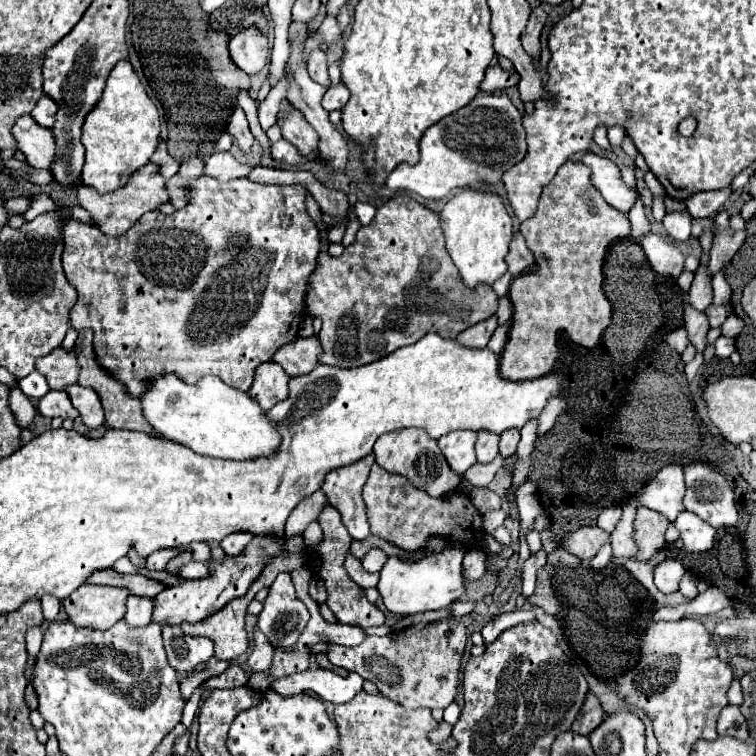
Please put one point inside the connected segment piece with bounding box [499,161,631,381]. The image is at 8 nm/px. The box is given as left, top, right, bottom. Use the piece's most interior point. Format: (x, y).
(572, 227)

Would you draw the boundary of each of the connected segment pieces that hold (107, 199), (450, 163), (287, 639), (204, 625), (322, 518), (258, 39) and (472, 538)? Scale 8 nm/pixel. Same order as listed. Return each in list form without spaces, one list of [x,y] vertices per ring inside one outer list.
[[[147,163],[145,167],[141,167],[137,173],[131,175],[127,185],[123,185],[121,189],[117,189],[113,193],[99,195],[97,191],[93,191],[85,185],[77,185],[75,189],[77,189],[79,205],[89,213],[93,225],[97,225],[101,229],[101,233],[105,233],[105,235],[123,235],[123,233],[127,233],[127,229],[131,229],[143,213],[153,211],[161,203],[169,201],[169,195],[167,195],[167,189],[165,189],[165,179],[159,175],[155,163]]]
[[[479,93],[471,103],[467,103],[457,113],[447,115],[445,119],[433,123],[419,141],[419,163],[399,163],[391,175],[385,179],[385,187],[395,191],[407,191],[417,193],[425,199],[443,199],[449,195],[455,187],[473,187],[475,183],[497,183],[501,181],[501,175],[519,163],[525,157],[527,145],[525,145],[525,129],[521,125],[521,113],[511,103],[511,99],[505,93]]]
[[[279,573],[263,603],[263,611],[259,613],[257,629],[269,639],[273,649],[293,651],[307,621],[309,611],[295,595],[291,573]]]
[[[249,589],[243,597],[229,603],[229,607],[223,607],[217,611],[217,615],[211,615],[209,619],[189,625],[187,635],[193,637],[209,637],[215,643],[215,657],[223,661],[233,661],[239,655],[249,651],[249,639],[245,629],[245,617],[247,617],[247,605],[253,601],[253,591]]]
[[[325,505],[319,513],[319,523],[329,523],[329,531],[325,531],[325,537],[309,551],[309,559],[307,559],[307,567],[313,571],[313,575],[317,575],[323,583],[323,587],[327,589],[327,605],[333,611],[333,615],[337,617],[339,623],[349,623],[349,625],[359,625],[363,629],[373,627],[373,625],[383,625],[385,623],[385,615],[365,599],[363,589],[347,575],[343,563],[345,557],[349,555],[349,547],[353,537],[349,535],[349,531],[345,529],[341,515],[335,507]]]
[[[247,27],[229,39],[231,59],[245,73],[259,73],[269,55],[269,41],[257,27]]]
[[[377,463],[371,467],[369,481],[363,487],[363,499],[367,505],[371,533],[405,551],[421,549],[433,535],[449,537],[453,533],[455,533],[455,543],[461,543],[465,547],[479,547],[485,535],[483,525],[481,525],[481,515],[471,505],[467,495],[455,493],[455,499],[429,497],[425,495],[425,491],[415,489],[409,483],[409,479],[405,479],[403,475],[387,473]]]

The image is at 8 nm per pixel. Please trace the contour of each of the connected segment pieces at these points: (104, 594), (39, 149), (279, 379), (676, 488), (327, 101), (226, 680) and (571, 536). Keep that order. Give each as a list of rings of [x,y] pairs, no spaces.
[[[81,585],[63,601],[67,619],[77,627],[109,629],[125,613],[129,591],[101,585]]]
[[[23,115],[17,119],[13,127],[13,135],[19,143],[19,151],[27,155],[27,163],[33,169],[51,169],[55,161],[55,137],[51,129],[41,127],[31,115]]]
[[[273,361],[261,363],[255,369],[255,379],[249,389],[249,397],[253,401],[257,401],[263,411],[269,411],[275,403],[279,403],[287,397],[289,379],[291,377],[283,371],[283,367],[279,363],[273,363]]]
[[[669,465],[663,467],[637,495],[637,503],[645,505],[649,509],[655,509],[663,513],[669,521],[677,517],[679,511],[683,511],[681,495],[685,491],[683,481],[683,467]]]
[[[337,83],[333,87],[327,89],[327,93],[323,95],[323,107],[327,111],[335,111],[341,109],[349,99],[349,89],[345,87],[345,83]]]
[[[229,665],[221,675],[215,675],[211,679],[207,679],[199,689],[205,693],[205,691],[213,691],[213,689],[243,687],[245,683],[247,683],[247,673],[237,665]]]
[[[581,525],[579,529],[565,535],[561,547],[579,559],[593,559],[605,541],[609,541],[609,535],[603,529]]]

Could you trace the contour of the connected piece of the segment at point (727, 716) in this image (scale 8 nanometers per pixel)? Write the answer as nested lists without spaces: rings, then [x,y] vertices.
[[[727,705],[721,715],[719,715],[719,721],[717,721],[717,733],[719,737],[735,737],[735,739],[747,739],[749,737],[749,731],[747,731],[747,723],[745,723],[745,717],[741,715],[739,707],[735,705]]]

